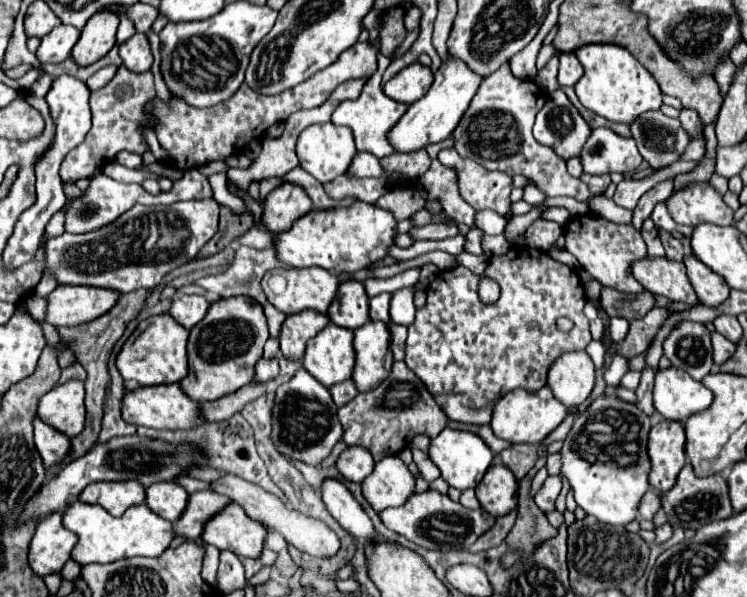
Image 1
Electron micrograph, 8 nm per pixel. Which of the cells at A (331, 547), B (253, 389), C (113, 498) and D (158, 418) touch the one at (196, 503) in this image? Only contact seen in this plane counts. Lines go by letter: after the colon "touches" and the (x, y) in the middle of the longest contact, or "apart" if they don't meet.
A: touches (221, 494)
B: apart
C: apart
D: apart

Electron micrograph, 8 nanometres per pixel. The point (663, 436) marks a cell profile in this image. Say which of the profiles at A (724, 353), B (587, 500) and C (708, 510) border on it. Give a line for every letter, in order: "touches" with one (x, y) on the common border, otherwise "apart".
A: apart
B: touches (648, 455)
C: touches (674, 481)

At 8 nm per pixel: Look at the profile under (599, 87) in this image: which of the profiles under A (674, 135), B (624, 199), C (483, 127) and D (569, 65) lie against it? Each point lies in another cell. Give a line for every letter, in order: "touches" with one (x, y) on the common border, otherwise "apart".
A: touches (644, 113)
B: apart
C: apart
D: touches (582, 67)

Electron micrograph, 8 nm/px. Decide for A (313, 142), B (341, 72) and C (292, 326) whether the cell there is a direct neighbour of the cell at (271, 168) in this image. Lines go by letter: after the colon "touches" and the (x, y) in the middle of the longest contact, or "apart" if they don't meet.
A: touches (298, 137)
B: touches (328, 97)
C: apart

